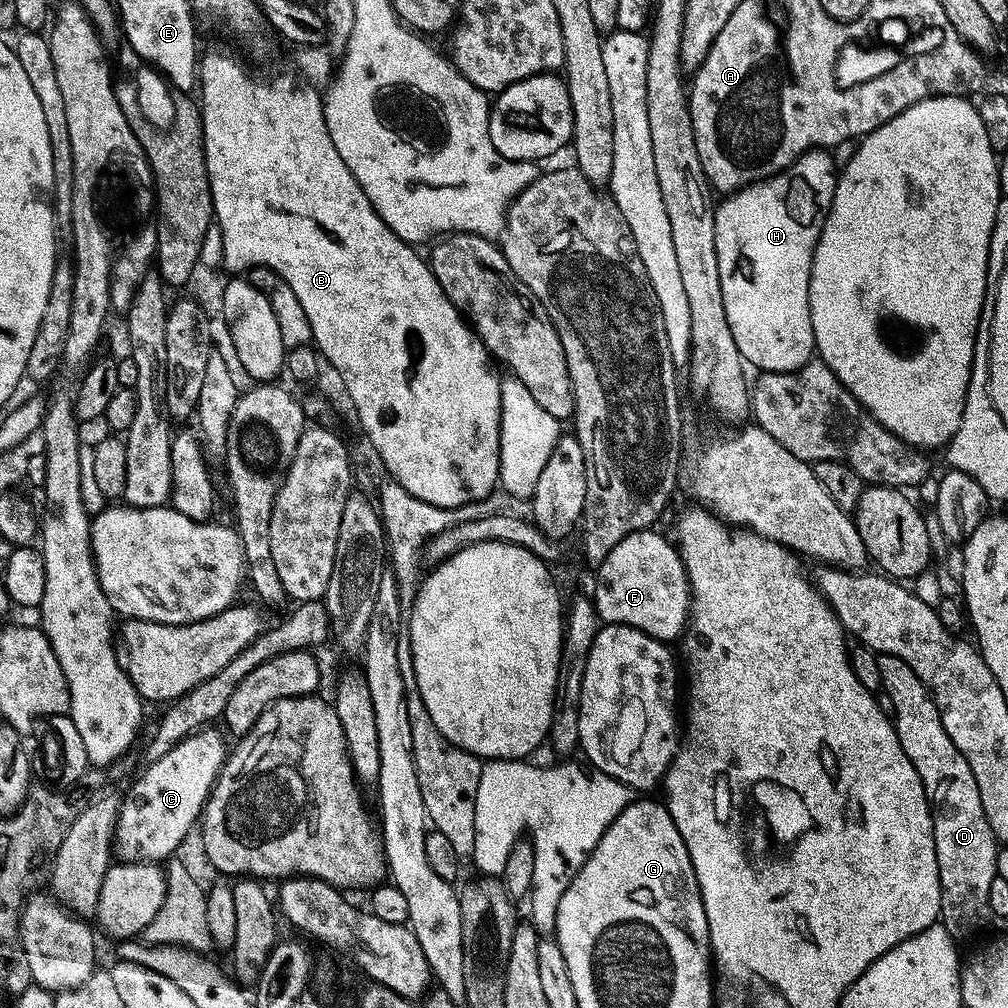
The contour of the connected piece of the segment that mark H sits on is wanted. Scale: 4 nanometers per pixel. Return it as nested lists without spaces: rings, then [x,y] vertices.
[[[813,150],[801,156],[786,174],[773,176],[771,180],[761,180],[758,184],[752,184],[741,192],[735,193],[724,205],[716,208],[716,237],[718,238],[718,274],[722,284],[722,302],[726,306],[726,322],[730,322],[730,334],[734,334],[734,342],[738,346],[740,355],[749,365],[761,368],[761,373],[770,372],[797,372],[808,364],[813,363],[817,355],[816,339],[814,338],[814,326],[810,314],[810,302],[808,291],[810,290],[810,278],[812,277],[812,259],[816,253],[816,247],[820,241],[820,235],[824,224],[828,220],[828,214],[832,210],[834,194],[836,193],[836,181],[838,179],[838,164],[831,160],[829,153],[824,150]]]

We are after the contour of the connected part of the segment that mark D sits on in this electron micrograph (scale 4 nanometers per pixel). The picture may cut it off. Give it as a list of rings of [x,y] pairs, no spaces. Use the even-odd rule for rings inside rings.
[[[880,656],[878,666],[882,670],[883,695],[888,696],[892,703],[891,711],[894,713],[896,733],[902,742],[902,750],[906,750],[906,758],[914,762],[914,770],[918,770],[918,778],[922,778],[922,786],[932,807],[938,870],[942,882],[942,926],[957,942],[972,940],[987,926],[988,920],[993,919],[990,910],[990,886],[994,886],[998,878],[996,867],[1001,853],[994,830],[990,830],[990,822],[986,822],[986,810],[982,810],[982,794],[978,794],[974,770],[970,770],[970,762],[966,762],[962,750],[958,750],[950,734],[946,734],[946,726],[942,726],[942,714],[938,710],[936,699],[924,685],[922,678],[918,678],[918,674],[914,674],[914,670],[910,670],[910,666],[906,666],[906,662],[902,662],[902,658],[897,656]]]

